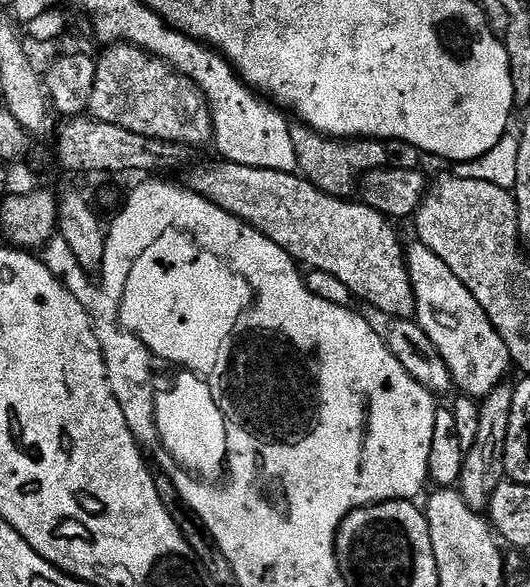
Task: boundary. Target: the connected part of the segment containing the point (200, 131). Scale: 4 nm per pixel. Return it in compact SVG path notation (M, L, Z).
M113 42L105 51L104 59L96 59L94 87L88 101L91 118L122 125L122 129L142 133L142 137L174 141L193 149L213 142L211 109L190 77L132 43Z

